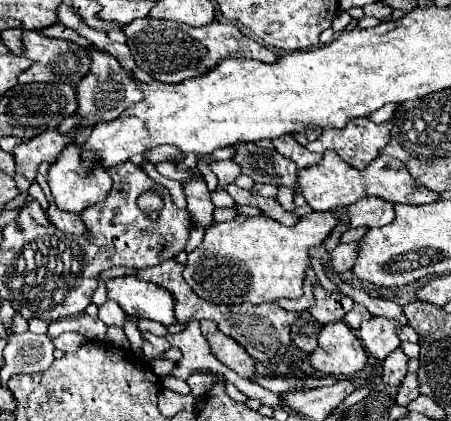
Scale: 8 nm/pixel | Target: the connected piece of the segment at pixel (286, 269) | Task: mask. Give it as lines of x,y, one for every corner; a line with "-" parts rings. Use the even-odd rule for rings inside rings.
330,211
310,213
298,225
286,227
266,215
238,215
228,223
206,227
202,243
188,255
182,273
190,289
212,303
268,303
276,299
298,299
302,295
304,271
310,265
308,247
322,245
328,233
338,225
338,217

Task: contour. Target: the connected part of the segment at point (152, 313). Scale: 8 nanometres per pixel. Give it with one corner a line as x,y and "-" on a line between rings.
124,275
106,281
108,299
116,301
128,315
154,319
164,327
176,323
174,299
162,287
140,281
136,275

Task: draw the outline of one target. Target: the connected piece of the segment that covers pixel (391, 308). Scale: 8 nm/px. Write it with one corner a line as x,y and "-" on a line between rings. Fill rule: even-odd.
332,277
332,281
340,287
340,291
342,291
342,293
350,295
356,303
364,305
372,315
388,317
390,321
400,321
402,325
406,325
406,323
408,323
408,321
406,321
406,315
402,313
402,307
400,307
398,303
394,303
394,301
384,301
384,299
374,299
374,297
366,295
364,291
358,291
358,289
354,289
354,287
346,285
340,277

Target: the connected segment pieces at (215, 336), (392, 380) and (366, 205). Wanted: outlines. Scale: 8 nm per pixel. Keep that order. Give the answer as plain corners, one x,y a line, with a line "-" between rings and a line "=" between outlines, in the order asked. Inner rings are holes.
202,321
200,323
200,331
206,337
206,341
208,341
210,351
214,353
214,357
220,359
226,367
230,367
232,371
236,371
240,377
252,379
256,375
254,373
256,361
238,343
234,343
234,339
226,337
224,333
220,333
214,323
=
396,349
394,353
390,353
384,361
382,361
382,381
386,385
398,387
402,383
402,379
406,377
406,367
408,367
408,357
404,355
402,349
=
366,197
348,207
350,227
384,227
394,221
394,207
378,197

